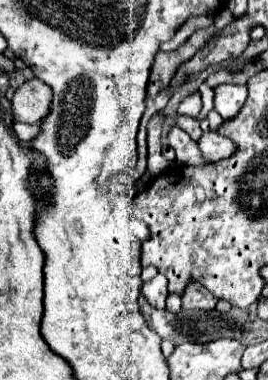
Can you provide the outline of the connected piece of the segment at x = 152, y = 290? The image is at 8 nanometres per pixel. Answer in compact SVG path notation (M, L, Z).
M155 275L151 281L145 281L141 285L141 293L155 309L165 309L165 299L167 299L165 275Z

